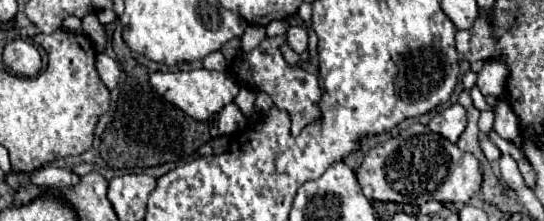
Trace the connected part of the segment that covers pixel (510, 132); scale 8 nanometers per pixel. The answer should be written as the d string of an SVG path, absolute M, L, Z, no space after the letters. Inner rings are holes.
M499 98L499 100L495 102L493 114L495 114L495 126L493 126L493 130L495 130L501 138L513 142L513 140L521 134L521 126L519 126L519 118L517 118L515 112L511 110L511 106L509 106L505 100Z

